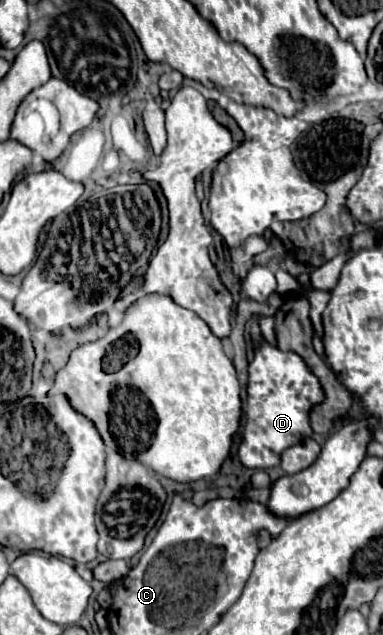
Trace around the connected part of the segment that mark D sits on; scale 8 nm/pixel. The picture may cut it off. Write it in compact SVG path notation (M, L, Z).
M264 343L254 361L248 367L248 399L245 403L245 424L242 432L242 443L238 447L238 457L244 467L250 469L268 469L280 465L280 455L284 449L300 443L302 439L312 437L310 427L310 407L324 399L320 381L310 373L302 357L296 353L280 351Z

